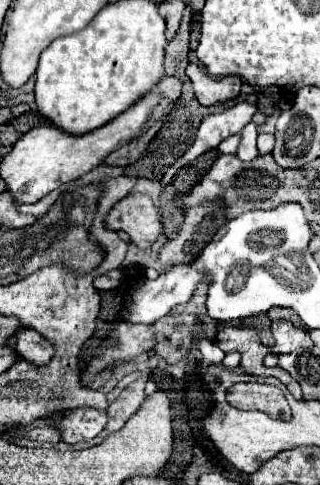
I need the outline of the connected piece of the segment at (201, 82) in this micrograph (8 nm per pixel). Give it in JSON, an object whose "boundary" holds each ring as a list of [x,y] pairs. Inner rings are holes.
{"boundary":[[[188,64],[186,76],[190,78],[190,82],[194,86],[194,94],[202,106],[226,102],[226,100],[232,100],[240,94],[242,80],[238,76],[212,78],[198,64]]]}

